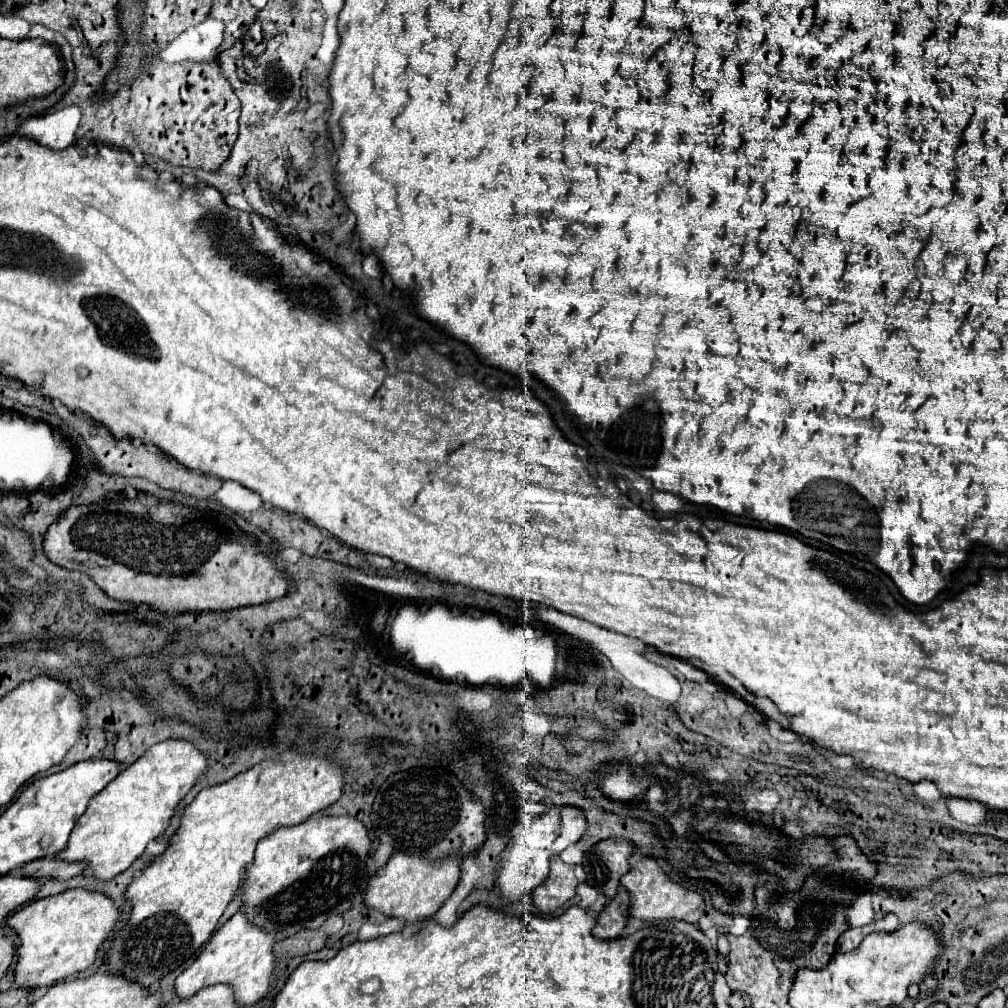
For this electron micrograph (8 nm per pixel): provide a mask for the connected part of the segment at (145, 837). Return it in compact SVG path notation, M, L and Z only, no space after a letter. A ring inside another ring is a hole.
M184 738L164 740L146 750L134 764L124 768L102 794L96 794L74 834L70 846L58 854L68 862L82 860L100 880L110 880L130 868L142 854L148 842L156 840L170 826L178 802L188 794L196 780L208 768L208 754L198 750Z

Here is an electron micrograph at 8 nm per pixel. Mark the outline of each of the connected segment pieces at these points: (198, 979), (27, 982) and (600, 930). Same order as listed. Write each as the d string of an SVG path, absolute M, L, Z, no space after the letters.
M238 910L222 928L216 930L210 942L202 948L200 956L194 960L194 964L176 978L176 994L180 998L188 998L202 986L224 982L234 988L236 1000L240 1004L258 1002L260 998L266 996L270 988L270 978L276 968L276 956L272 950L274 944L276 944L274 932L262 930L248 918L246 910Z
M70 888L56 896L40 898L36 902L24 906L8 922L8 926L14 928L20 936L18 964L16 964L16 976L14 976L16 984L38 988L44 984L54 984L54 982L66 980L66 978L70 978L70 974L78 974L78 972L90 968L94 964L94 960L98 958L100 946L106 942L108 934L114 930L120 916L122 916L122 910L114 904L114 900L110 896L100 894L100 892L90 892L86 888Z
M620 888L618 894L598 916L598 924L594 926L592 932L596 938L616 938L622 934L628 920L630 920L630 892Z

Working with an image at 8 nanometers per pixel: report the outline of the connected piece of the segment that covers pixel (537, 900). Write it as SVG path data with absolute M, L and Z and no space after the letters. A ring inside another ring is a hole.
M554 856L550 860L548 878L532 892L534 904L540 912L552 912L574 896L576 886L578 880L574 876L574 866L562 862L560 856Z

